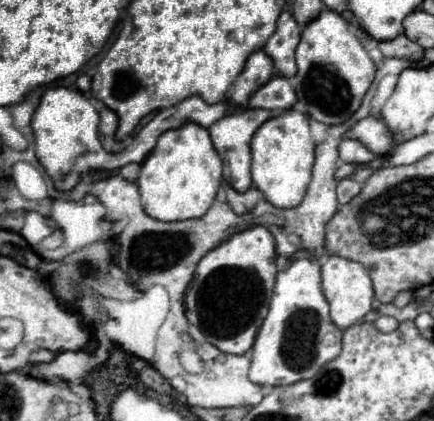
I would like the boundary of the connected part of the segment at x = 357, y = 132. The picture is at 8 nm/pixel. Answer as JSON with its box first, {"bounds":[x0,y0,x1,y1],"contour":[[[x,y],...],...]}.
{"bounds":[343,117,395,155],"contour":[[[365,117],[365,119],[357,121],[349,131],[345,131],[343,137],[361,141],[375,155],[385,155],[395,149],[385,123],[377,117]]]}

